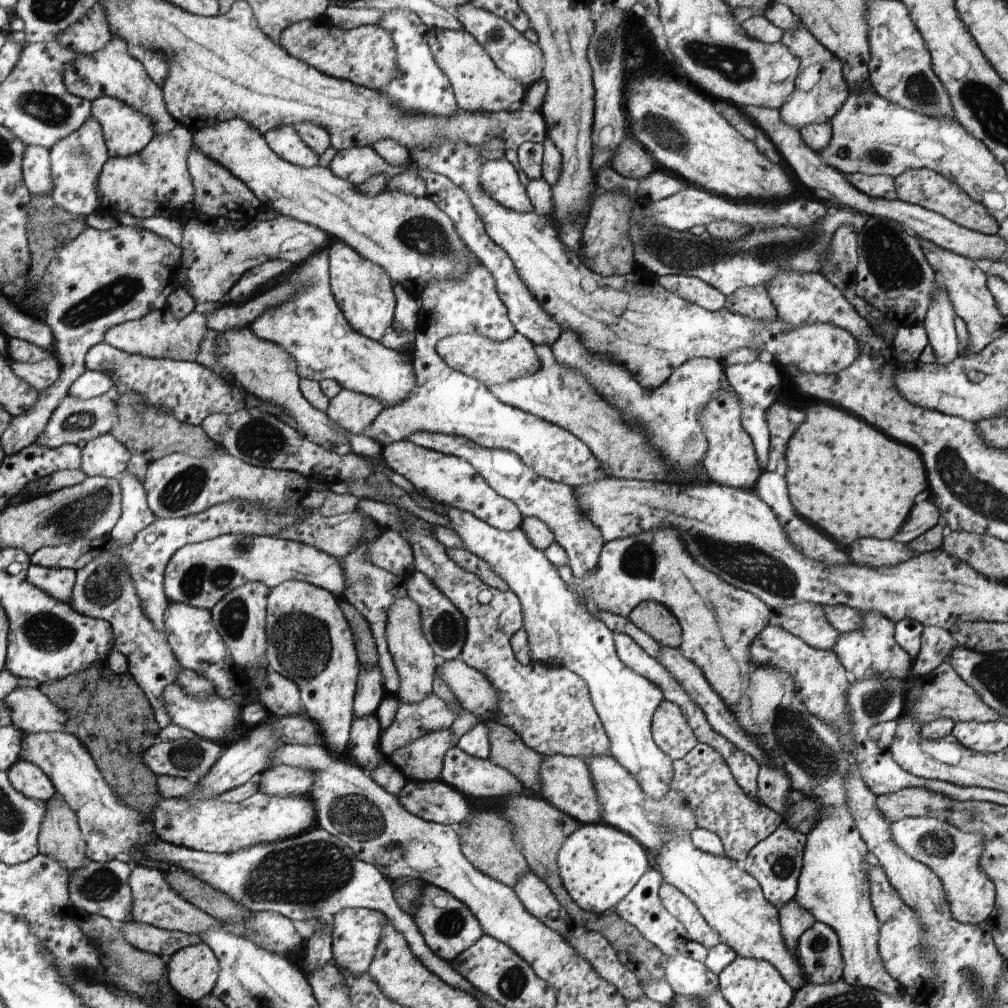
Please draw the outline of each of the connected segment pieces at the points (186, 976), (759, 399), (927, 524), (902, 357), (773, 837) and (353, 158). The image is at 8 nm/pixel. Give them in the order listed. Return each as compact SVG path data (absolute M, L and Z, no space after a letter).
M206 942L178 950L167 964L169 986L186 1004L210 995L219 978L219 959Z
M756 359L747 365L729 366L726 368L726 373L729 387L740 395L743 406L742 422L746 432L752 437L758 462L761 464L762 471L764 471L769 455L769 428L766 420L766 411L775 402L776 392L780 390L780 384L782 384L778 365L775 362L766 363Z
M930 498L916 503L908 513L902 526L892 535L892 540L907 544L917 536L924 534L939 523L941 516L939 508Z
M897 326L897 334L892 342L893 362L903 365L918 361L922 350L929 343L927 332L923 326Z
M786 823L778 827L767 839L758 843L740 866L748 871L762 885L763 895L777 909L786 906L797 893L796 883L803 865L803 850L807 838L805 834L789 827Z
M371 145L339 150L328 166L336 176L359 185L374 175L388 175L389 178L402 172L407 166L391 165Z

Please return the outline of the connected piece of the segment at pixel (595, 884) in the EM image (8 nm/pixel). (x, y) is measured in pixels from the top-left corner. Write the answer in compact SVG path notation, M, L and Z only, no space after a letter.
M604 822L578 827L559 854L559 869L567 891L581 909L593 913L614 908L646 874L648 866L648 854L634 837Z

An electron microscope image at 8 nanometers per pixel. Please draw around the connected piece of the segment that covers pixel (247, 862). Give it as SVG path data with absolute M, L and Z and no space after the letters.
M318 826L290 838L273 843L258 843L230 853L209 853L188 847L179 847L158 840L148 843L143 850L149 855L149 864L161 868L178 866L212 885L234 903L250 913L274 911L290 920L331 919L345 908L366 907L386 914L392 926L403 933L412 952L454 988L475 994L476 988L447 960L432 950L419 931L414 916L407 913L395 899L391 880L375 865L361 861L344 841Z

